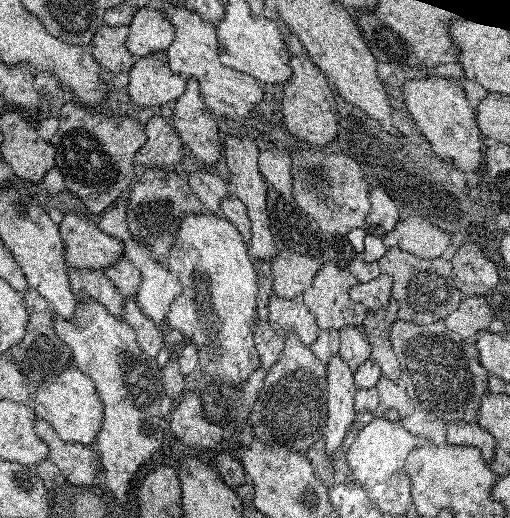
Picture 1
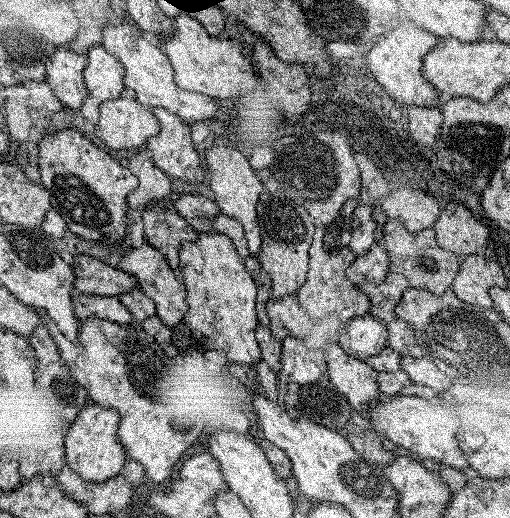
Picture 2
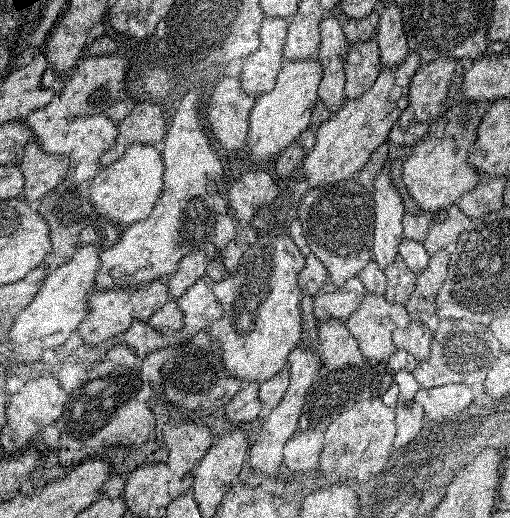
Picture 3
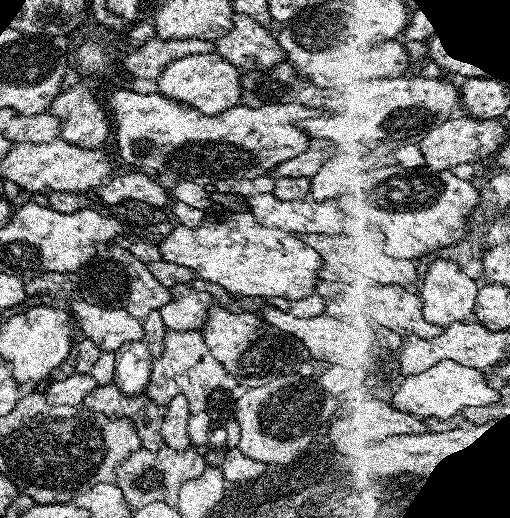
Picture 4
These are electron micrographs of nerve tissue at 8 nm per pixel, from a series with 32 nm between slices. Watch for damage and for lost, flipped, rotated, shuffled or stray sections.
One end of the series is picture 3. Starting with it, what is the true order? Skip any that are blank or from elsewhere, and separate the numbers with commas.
3, 1, 4, 2

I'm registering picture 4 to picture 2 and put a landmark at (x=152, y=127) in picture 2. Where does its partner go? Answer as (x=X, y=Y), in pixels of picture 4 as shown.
(x=430, y=314)

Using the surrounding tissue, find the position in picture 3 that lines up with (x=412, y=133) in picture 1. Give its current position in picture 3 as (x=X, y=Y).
(x=427, y=506)

